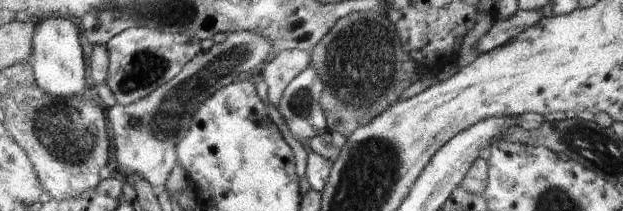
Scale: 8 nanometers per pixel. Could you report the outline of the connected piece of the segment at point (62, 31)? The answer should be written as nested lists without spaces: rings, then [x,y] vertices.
[[[42,17],[38,19],[35,48],[30,58],[41,88],[53,96],[77,98],[90,94],[87,90],[87,60],[79,35],[83,31],[79,23],[65,18]]]

